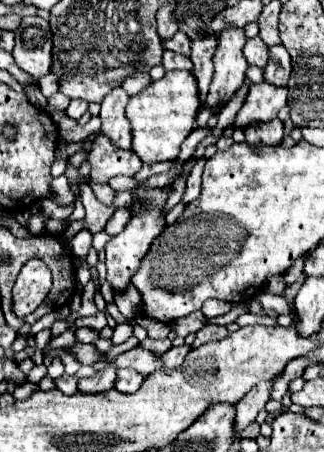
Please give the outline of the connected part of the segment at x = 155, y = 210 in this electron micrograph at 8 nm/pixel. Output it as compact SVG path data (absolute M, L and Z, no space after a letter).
M138 186L134 192L134 200L140 202L142 206L146 206L146 210L142 214L130 214L130 220L126 222L124 230L118 236L112 236L106 244L106 268L108 268L108 282L114 290L124 290L130 284L132 274L136 272L136 266L140 266L140 260L144 258L144 254L148 252L148 246L152 244L152 240L164 230L166 220L164 220L164 206L168 200L168 192L164 188L146 188L146 186Z

